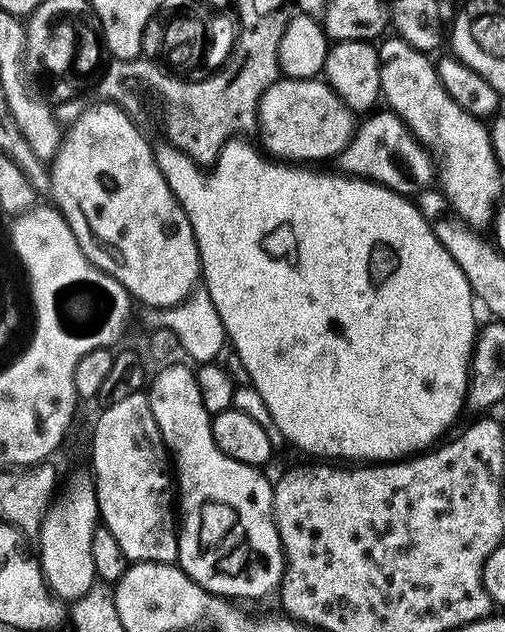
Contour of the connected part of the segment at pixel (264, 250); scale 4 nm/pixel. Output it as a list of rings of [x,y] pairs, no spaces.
[[[237,136],[227,141],[217,160],[207,170],[171,144],[159,145],[155,149],[154,159],[192,224],[202,261],[204,289],[211,294],[212,302],[223,320],[229,345],[234,345],[255,392],[262,397],[274,421],[273,429],[278,429],[292,445],[310,454],[323,454],[326,460],[351,458],[354,464],[385,464],[429,451],[439,441],[437,438],[441,434],[451,433],[450,425],[461,416],[466,406],[466,390],[470,387],[470,357],[474,353],[474,340],[480,329],[480,322],[474,319],[476,299],[474,290],[468,284],[468,276],[464,276],[460,264],[456,264],[444,244],[440,244],[434,235],[433,225],[427,222],[409,197],[366,178],[351,178],[341,172],[329,174],[326,170],[312,170],[316,168],[306,164],[275,160],[257,145],[254,147],[245,140],[245,137]]]

